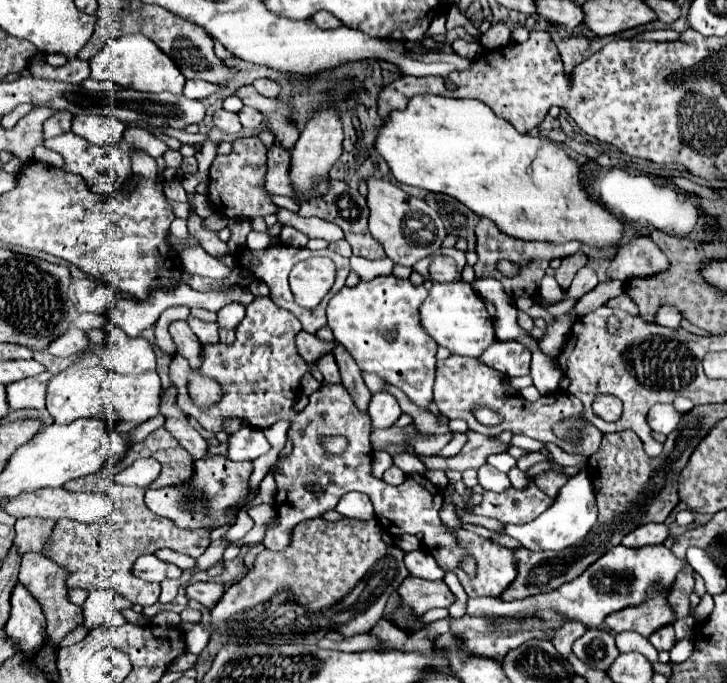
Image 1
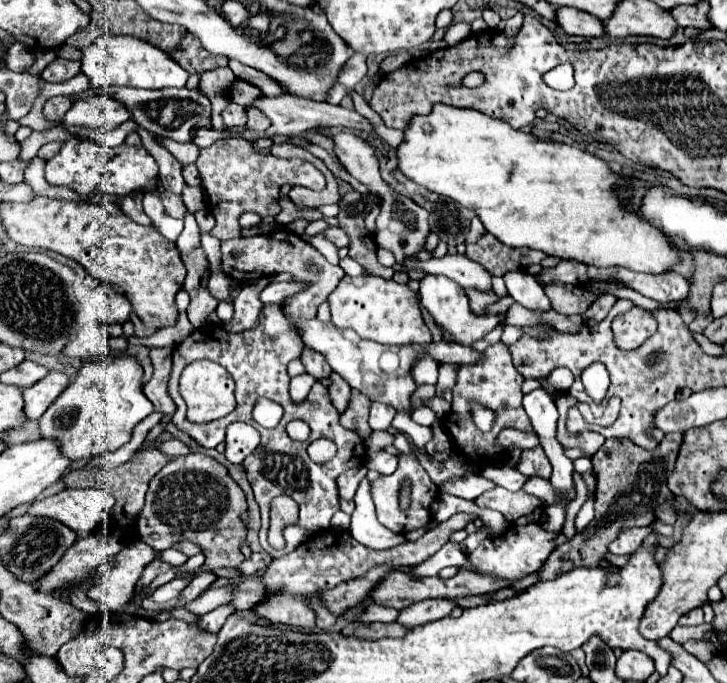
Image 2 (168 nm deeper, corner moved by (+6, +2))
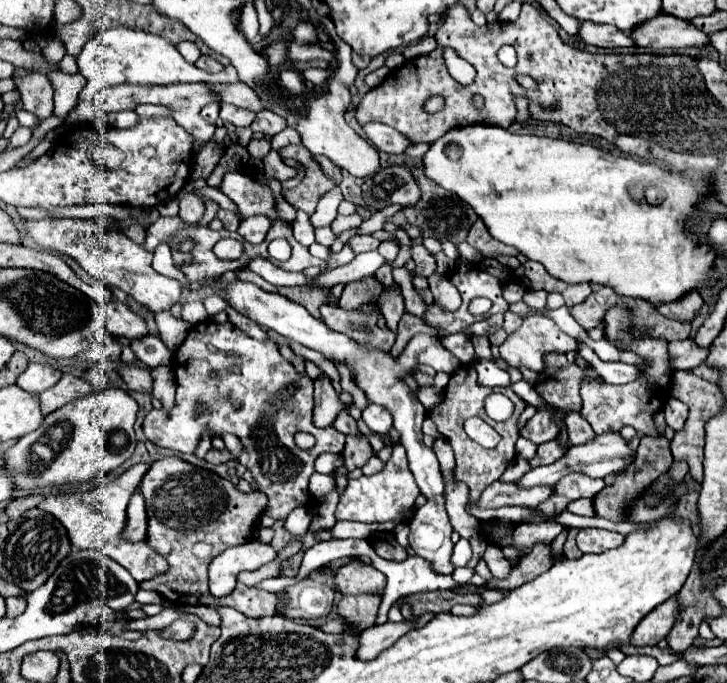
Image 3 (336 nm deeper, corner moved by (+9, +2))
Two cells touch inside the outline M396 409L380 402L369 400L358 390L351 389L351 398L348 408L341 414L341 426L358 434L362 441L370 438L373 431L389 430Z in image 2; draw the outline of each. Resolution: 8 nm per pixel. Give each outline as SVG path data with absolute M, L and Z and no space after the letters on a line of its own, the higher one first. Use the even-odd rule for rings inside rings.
M351 389L349 406L339 420L341 426L354 431L362 441L368 440L373 432L369 425L370 407L371 400L368 397L359 393L358 390Z
M380 402L371 403L369 413L369 425L372 431L389 430L394 416L396 416L396 409L392 406Z

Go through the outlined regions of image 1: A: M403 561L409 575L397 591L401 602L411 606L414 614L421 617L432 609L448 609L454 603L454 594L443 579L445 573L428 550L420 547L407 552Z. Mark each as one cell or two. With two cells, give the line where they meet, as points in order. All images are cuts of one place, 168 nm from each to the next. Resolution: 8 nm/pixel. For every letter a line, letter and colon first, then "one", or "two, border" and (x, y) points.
A: two, border (409, 575), (433, 580), (437, 578), (442, 579)

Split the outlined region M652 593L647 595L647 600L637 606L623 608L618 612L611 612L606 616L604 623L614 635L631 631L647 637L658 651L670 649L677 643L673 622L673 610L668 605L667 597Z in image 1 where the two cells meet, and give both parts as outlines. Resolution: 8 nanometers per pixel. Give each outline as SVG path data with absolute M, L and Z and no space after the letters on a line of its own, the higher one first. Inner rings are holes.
M649 593L644 603L611 612L604 623L614 635L631 631L644 637L650 636L656 629L675 622L667 597L658 593L655 597L652 598L652 593Z
M665 624L664 627L656 629L656 632L652 632L650 636L647 637L648 641L653 644L653 648L658 651L670 649L677 643L675 638L675 630L672 626L673 624Z

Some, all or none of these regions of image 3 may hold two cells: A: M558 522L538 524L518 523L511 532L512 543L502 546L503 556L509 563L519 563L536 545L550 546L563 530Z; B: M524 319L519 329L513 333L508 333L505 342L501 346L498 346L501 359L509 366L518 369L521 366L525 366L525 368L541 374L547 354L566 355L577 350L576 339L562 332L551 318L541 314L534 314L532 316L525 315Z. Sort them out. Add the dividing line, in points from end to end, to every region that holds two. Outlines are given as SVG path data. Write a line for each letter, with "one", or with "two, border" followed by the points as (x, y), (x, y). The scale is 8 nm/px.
A: one
B: one

